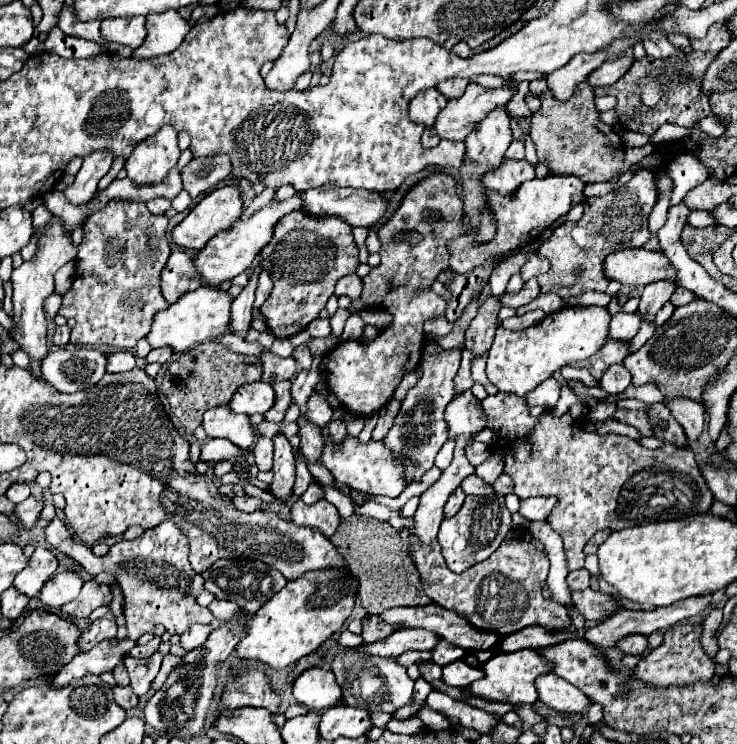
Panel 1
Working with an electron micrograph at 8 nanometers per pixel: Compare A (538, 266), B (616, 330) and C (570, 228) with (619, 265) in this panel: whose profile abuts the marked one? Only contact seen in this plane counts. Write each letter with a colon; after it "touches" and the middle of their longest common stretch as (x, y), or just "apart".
A: apart
B: apart
C: touches (615, 251)

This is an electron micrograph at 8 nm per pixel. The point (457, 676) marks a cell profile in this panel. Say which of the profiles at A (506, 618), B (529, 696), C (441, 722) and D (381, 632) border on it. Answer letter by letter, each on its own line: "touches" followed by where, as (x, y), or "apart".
A: apart
B: touches (477, 678)
C: apart
D: apart

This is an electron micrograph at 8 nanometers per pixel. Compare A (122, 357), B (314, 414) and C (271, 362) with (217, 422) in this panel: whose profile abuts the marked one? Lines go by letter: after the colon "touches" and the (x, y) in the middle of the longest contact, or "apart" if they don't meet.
A: apart
B: apart
C: apart

